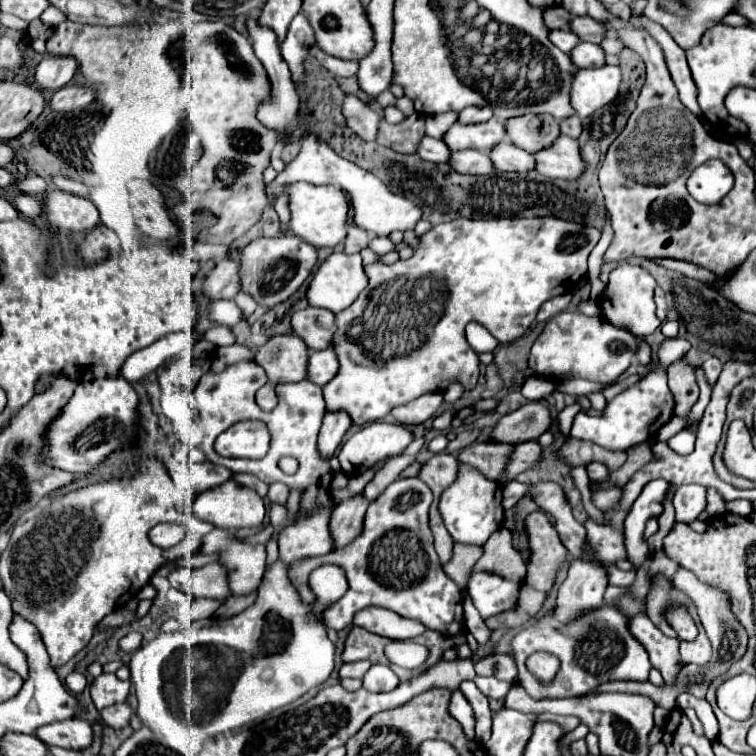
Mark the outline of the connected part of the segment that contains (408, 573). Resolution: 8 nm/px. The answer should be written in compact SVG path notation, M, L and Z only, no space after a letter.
M418 477L396 479L394 483L390 483L384 489L384 493L374 503L370 503L370 507L366 511L366 519L364 519L366 527L364 527L362 535L358 539L354 539L354 543L350 543L350 545L342 547L342 549L334 549L332 553L326 553L324 557L306 559L306 563L298 563L298 567L294 567L296 571L288 571L290 581L298 587L301 601L312 603L315 595L310 589L306 589L306 581L308 581L310 571L314 571L314 569L318 569L320 565L326 565L326 563L332 563L332 565L338 565L338 567L344 569L346 579L348 579L348 591L322 613L324 625L328 629L342 631L342 629L352 625L352 619L360 609L384 607L384 609L396 611L402 617L420 621L426 629L442 631L446 637L454 637L454 635L460 635L460 633L466 631L464 617L462 617L462 591L442 571L440 559L438 559L438 555L434 551L434 537L432 537L428 521L426 521L430 503L432 503L432 491L424 481L420 481Z

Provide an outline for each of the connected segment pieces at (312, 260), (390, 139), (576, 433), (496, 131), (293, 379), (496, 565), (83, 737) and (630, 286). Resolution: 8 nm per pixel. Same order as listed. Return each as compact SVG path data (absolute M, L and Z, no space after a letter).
M296 235L276 239L256 239L250 245L246 245L242 255L234 253L232 259L242 265L242 291L248 291L256 299L256 303L274 307L286 301L292 293L296 293L296 289L310 277L318 261L318 249L298 239Z
M414 113L412 119L406 119L398 125L388 125L384 119L380 123L380 133L378 133L378 143L396 151L396 153L416 153L420 139L426 135L424 131L426 117Z
M678 337L666 339L660 345L656 369L652 369L634 387L620 393L612 403L608 403L604 409L604 417L590 417L586 413L578 413L574 417L570 435L574 439L592 441L592 443L602 445L606 449L622 449L622 451L630 449L632 445L650 441L658 433L658 429L672 417L672 409L674 409L674 399L672 399L672 393L670 393L668 383L666 383L664 365L668 365L676 359L682 359L688 353L688 349L690 349L690 343L686 339L678 339Z
M496 119L478 123L478 125L470 125L470 127L462 127L462 123L454 123L452 129L444 135L444 141L452 151L476 149L476 151L488 153L506 139L508 139L506 125Z
M294 333L276 335L258 349L254 361L266 369L272 385L298 383L308 373L308 345Z
M500 527L484 545L484 555L476 563L474 571L490 571L506 575L506 579L524 579L526 563L512 545L512 535L506 527Z
M82 717L40 727L36 737L46 745L56 745L62 749L88 749L94 743L92 725Z
M628 263L618 265L616 269L610 271L610 281L608 281L606 289L602 291L602 295L598 297L602 319L606 323L610 323L612 327L626 329L634 335L646 337L646 335L654 333L660 325L660 319L656 317L656 305L654 305L654 287L656 287L654 277L648 271L644 271L642 267L628 265Z

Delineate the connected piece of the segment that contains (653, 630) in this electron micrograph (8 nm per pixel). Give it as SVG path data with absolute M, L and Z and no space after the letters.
M646 611L636 613L634 617L628 619L628 629L634 635L634 639L638 639L648 655L650 655L650 663L652 667L658 667L662 677L667 684L673 684L676 675L680 673L680 669L684 667L680 653L678 653L678 639L670 639L666 637L646 615Z

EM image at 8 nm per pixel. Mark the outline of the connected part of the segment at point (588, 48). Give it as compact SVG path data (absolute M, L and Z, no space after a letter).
M580 43L574 51L572 51L572 61L576 67L604 67L604 51L600 45L594 43Z

